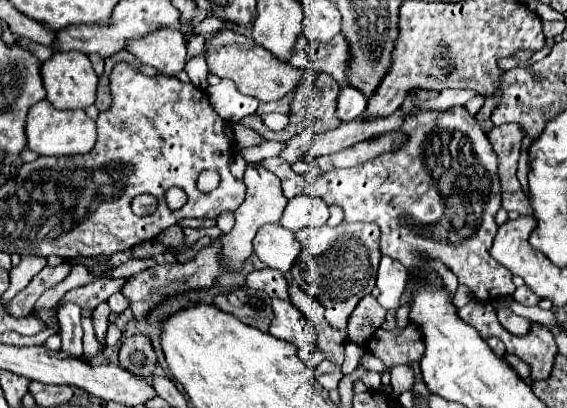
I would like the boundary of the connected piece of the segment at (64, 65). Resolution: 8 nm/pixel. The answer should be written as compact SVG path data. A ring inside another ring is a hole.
M54 52L50 60L42 64L42 80L46 88L46 100L60 110L76 110L76 108L86 108L96 100L96 84L98 78L92 70L92 64L86 54L82 52Z

